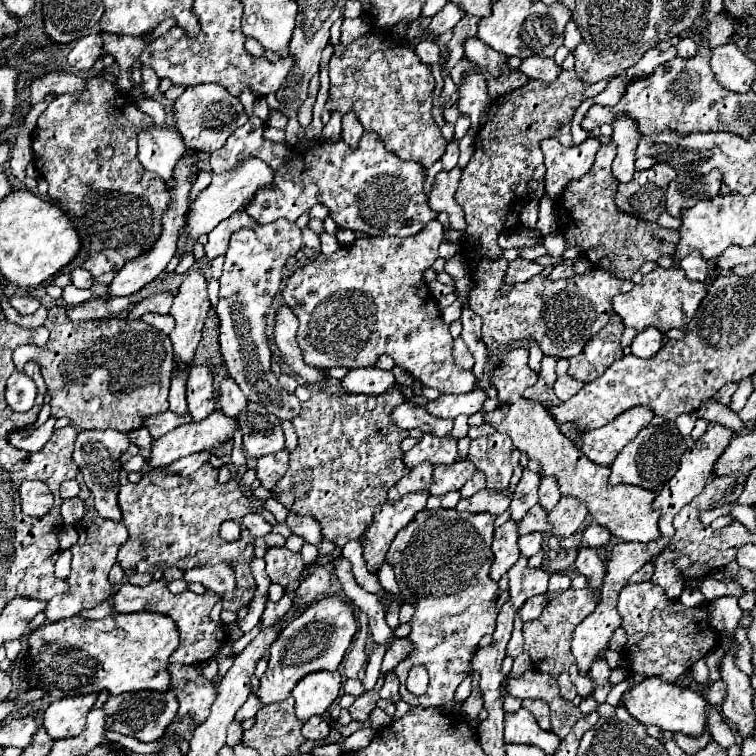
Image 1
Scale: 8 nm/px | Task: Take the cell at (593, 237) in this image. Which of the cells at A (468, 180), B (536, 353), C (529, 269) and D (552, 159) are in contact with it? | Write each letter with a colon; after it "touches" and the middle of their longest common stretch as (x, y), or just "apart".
A: touches (610, 274)
B: apart
C: apart
D: touches (582, 175)

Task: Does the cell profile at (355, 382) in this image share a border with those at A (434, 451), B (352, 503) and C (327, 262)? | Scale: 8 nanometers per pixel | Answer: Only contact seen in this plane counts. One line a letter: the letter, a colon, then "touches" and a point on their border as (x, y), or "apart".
A: apart
B: touches (372, 393)
C: touches (362, 367)

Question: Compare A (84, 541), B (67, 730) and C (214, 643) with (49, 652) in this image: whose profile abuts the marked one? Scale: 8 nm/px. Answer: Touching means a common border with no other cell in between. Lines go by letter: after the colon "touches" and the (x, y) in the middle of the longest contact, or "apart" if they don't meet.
A: touches (62, 619)
B: touches (76, 695)
C: touches (163, 615)

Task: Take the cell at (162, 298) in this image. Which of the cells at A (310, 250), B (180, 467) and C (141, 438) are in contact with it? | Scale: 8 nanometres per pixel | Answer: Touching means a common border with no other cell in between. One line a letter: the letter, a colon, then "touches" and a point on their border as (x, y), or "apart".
A: apart
B: apart
C: apart

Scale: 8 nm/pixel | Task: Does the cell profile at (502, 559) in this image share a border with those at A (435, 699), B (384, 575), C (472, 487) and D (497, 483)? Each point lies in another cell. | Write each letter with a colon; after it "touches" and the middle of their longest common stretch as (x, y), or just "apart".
A: touches (493, 558)
B: apart
C: apart
D: apart

